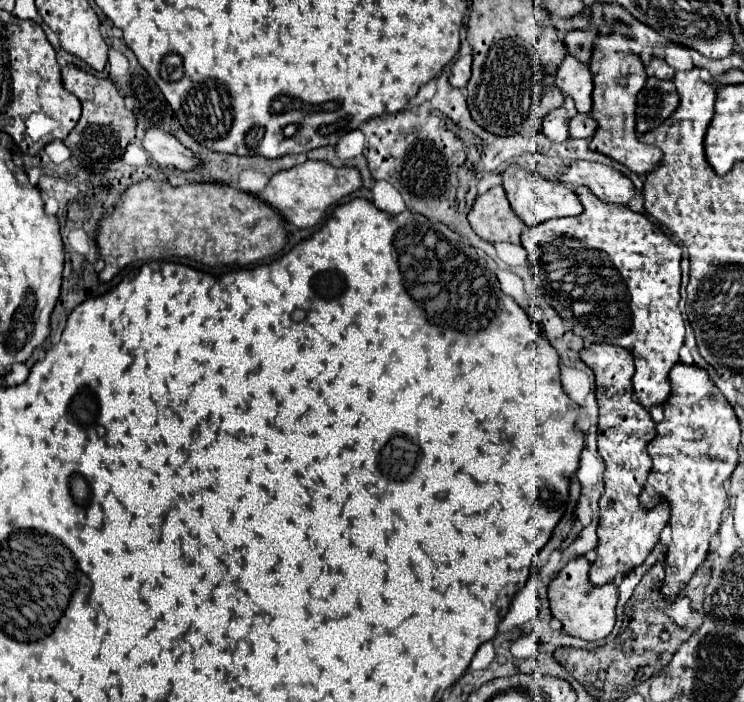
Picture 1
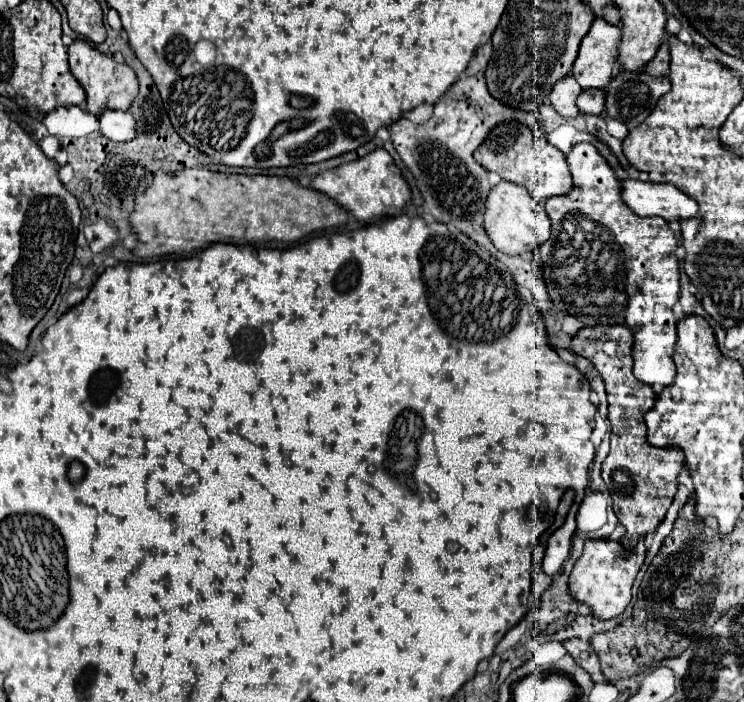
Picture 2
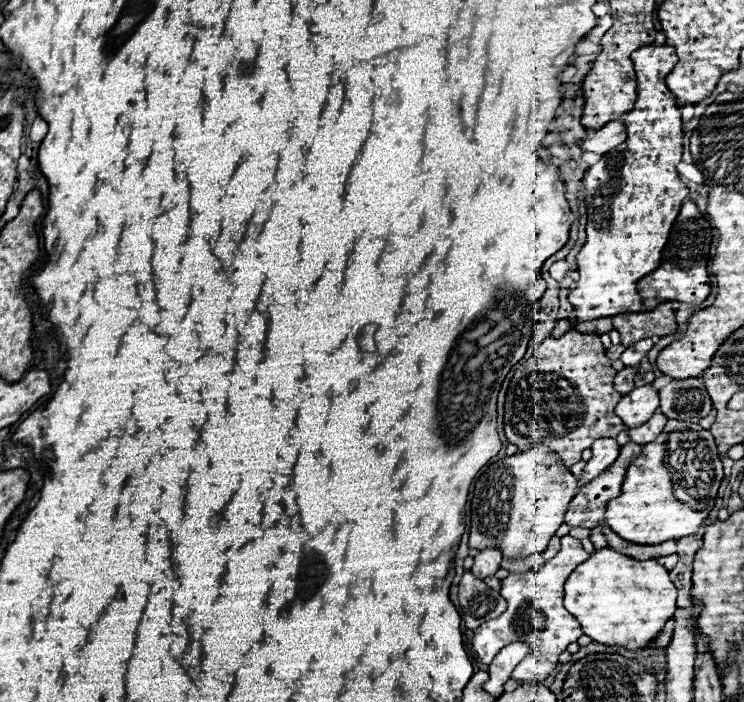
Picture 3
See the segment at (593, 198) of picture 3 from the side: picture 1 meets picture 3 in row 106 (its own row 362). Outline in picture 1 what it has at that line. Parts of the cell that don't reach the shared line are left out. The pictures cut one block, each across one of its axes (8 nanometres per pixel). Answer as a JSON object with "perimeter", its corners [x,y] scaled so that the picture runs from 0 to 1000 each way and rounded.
{"perimeter":[[[777,265],[774,276],[785,293],[780,308],[747,311],[704,328],[702,350],[710,359],[712,382],[739,425],[739,436],[769,462],[769,470],[780,481],[796,490],[828,490],[849,501],[855,521],[849,547],[860,575],[866,581],[892,575],[901,561],[898,533],[914,516],[911,499],[919,490],[919,459],[911,439],[917,356],[866,305],[849,302],[836,291],[812,291],[785,265]]]}

